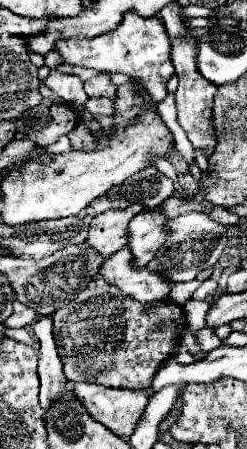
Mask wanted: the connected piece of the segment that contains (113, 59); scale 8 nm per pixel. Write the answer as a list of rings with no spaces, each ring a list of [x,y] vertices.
[[[123,16],[123,24],[115,28],[115,32],[107,32],[91,40],[81,40],[81,38],[57,40],[55,48],[61,54],[63,64],[93,68],[105,74],[125,74],[133,78],[153,104],[161,102],[167,96],[167,80],[175,72],[169,56],[171,54],[169,36],[165,32],[163,22],[155,16],[151,20],[141,16]]]

